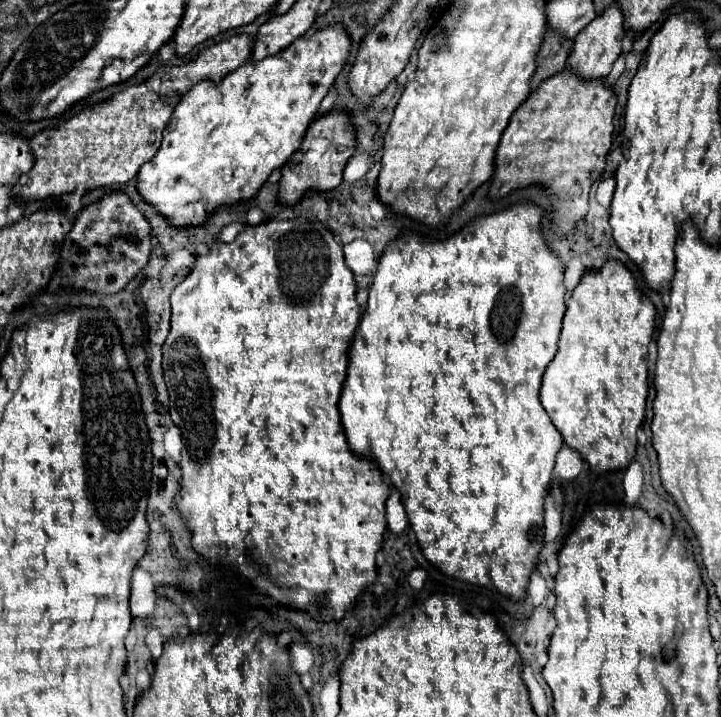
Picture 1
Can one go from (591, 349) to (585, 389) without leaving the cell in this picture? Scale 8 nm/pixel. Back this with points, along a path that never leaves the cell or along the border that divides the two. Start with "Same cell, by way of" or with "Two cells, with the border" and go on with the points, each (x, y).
Same cell, by way of (587, 369)

